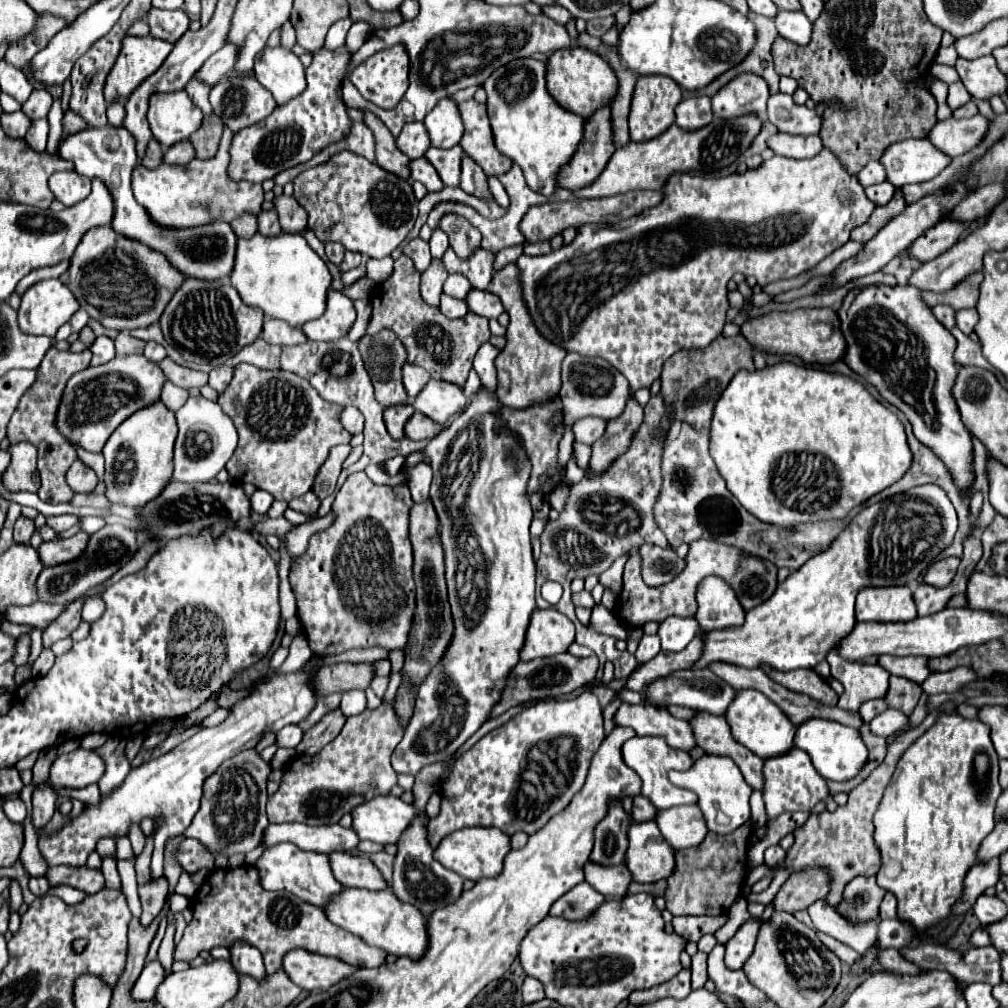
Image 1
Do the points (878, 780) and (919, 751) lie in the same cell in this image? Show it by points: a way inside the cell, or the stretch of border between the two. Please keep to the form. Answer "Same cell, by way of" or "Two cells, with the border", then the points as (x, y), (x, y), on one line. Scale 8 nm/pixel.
Two cells, with the border (874, 820), (874, 814), (876, 814), (876, 810), (884, 797), (885, 789), (894, 775), (902, 754), (928, 730), (937, 720), (937, 716)

